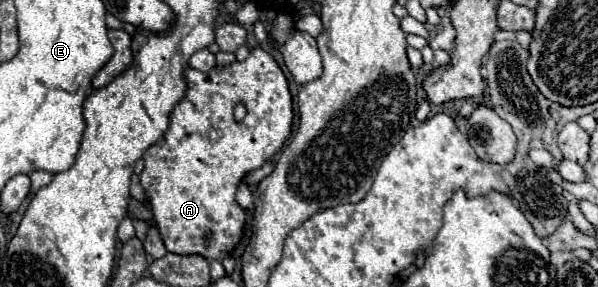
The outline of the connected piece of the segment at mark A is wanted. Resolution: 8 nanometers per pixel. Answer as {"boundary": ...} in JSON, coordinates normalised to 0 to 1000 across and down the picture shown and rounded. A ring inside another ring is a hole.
{"boundary":[[[425,167],[405,216],[358,237],[351,258],[311,237],[311,279],[314,321],[308,348],[288,383],[284,446],[278,453],[274,481],[264,502],[251,509],[237,544],[241,592],[234,606],[234,634],[247,676],[261,787],[281,878],[334,885],[341,899],[371,906],[385,892],[385,878],[405,836],[405,801],[411,774],[408,732],[391,697],[395,655],[418,592],[428,592],[445,557],[458,551],[458,537],[482,488],[492,418],[488,334],[468,230],[438,167]],[[395,362],[408,362],[415,383],[408,425],[395,425],[388,404]],[[344,808],[355,808],[348,836],[341,836]]]}

